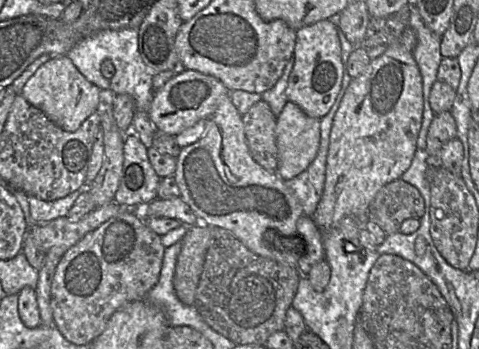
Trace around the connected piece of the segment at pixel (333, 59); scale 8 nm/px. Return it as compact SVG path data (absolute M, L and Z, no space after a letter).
M329 19L296 31L294 66L285 90L287 100L298 105L308 116L323 118L340 92L343 79L341 43L338 27Z

